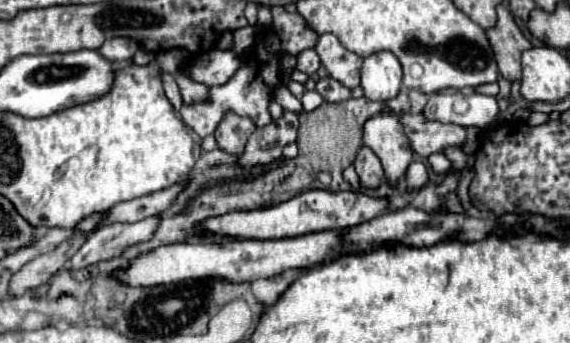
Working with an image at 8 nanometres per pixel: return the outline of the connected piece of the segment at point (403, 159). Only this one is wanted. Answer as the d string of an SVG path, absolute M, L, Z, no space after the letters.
M390 107L380 109L364 123L364 145L376 151L390 183L396 183L412 161L412 147L404 125Z

